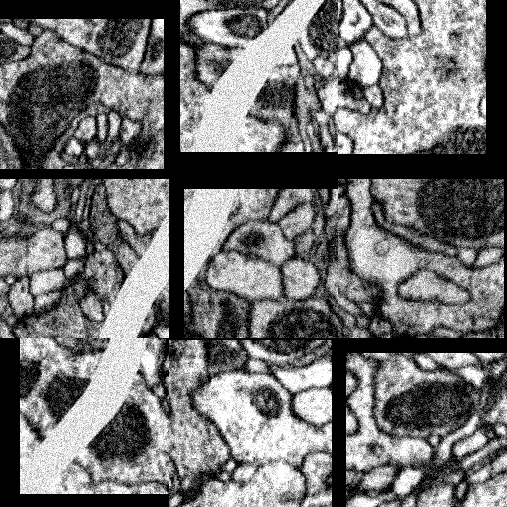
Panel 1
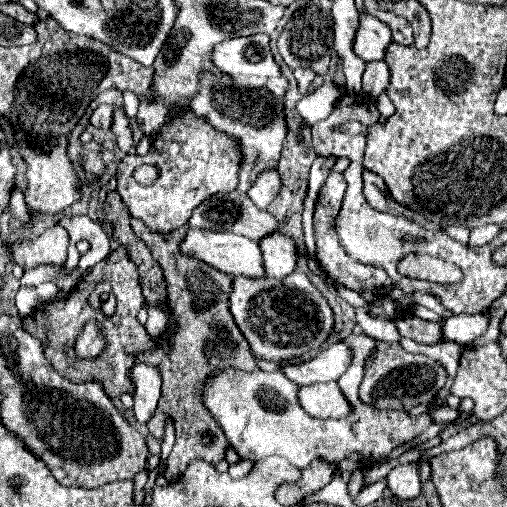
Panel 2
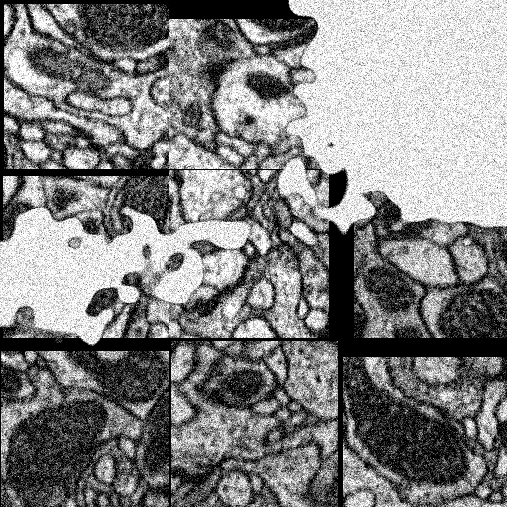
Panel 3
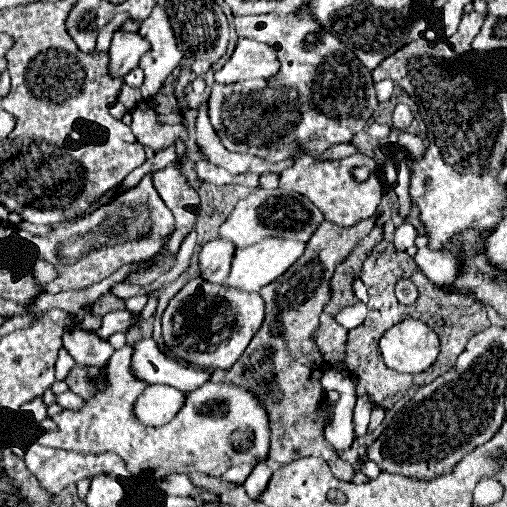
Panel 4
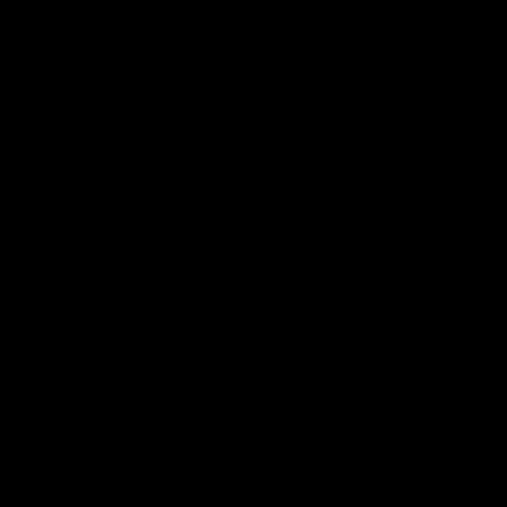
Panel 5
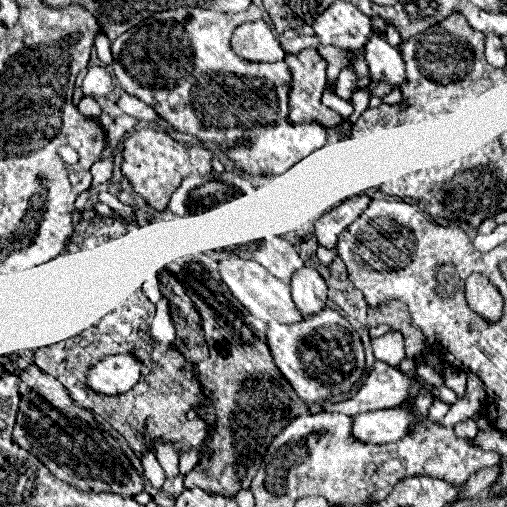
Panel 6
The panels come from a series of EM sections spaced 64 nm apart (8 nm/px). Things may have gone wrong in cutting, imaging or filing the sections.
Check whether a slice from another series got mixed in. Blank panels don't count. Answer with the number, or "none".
none

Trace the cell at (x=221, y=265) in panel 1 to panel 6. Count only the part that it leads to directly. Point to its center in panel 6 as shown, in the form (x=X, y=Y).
(x=265, y=296)

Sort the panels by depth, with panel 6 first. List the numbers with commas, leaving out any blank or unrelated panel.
6, 4, 3, 2, 1

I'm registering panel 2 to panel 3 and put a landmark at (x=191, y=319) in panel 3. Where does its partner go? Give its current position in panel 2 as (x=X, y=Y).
(x=31, y=318)

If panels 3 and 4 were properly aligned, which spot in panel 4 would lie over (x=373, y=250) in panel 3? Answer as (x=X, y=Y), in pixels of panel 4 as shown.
(x=318, y=247)

